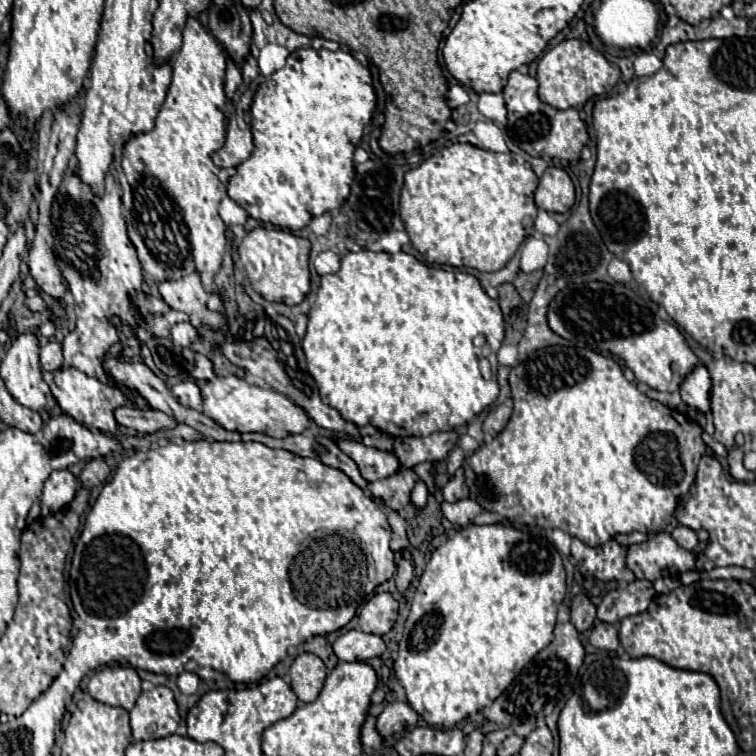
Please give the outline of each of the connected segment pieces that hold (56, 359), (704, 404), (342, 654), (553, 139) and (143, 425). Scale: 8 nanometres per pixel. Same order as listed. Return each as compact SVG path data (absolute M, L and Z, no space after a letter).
M47 342L41 348L41 368L47 372L55 372L61 368L61 344L59 342Z
M697 364L683 380L679 390L683 392L683 402L687 406L693 406L701 412L709 410L709 390L711 390L711 380L709 372L703 364Z
M347 630L333 642L333 652L345 662L363 662L385 652L385 642L381 636L367 634L361 630Z
M511 72L509 82L503 88L503 100L507 104L507 136L517 144L521 150L525 150L531 156L549 156L549 158L561 158L561 160L579 160L581 148L589 140L587 128L579 118L579 112L575 108L557 110L537 96L537 80L529 74Z
M123 406L117 408L115 412L115 420L125 426L125 428L133 428L137 432L147 432L153 434L157 430L171 430L177 426L177 420L173 416L167 416L159 410L141 410L137 406Z

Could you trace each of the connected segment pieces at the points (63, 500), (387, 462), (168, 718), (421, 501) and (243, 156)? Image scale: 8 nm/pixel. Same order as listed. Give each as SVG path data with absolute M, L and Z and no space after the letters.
M67 470L53 472L45 482L45 488L41 494L41 516L51 516L59 512L75 498L75 492L77 492L77 484L71 472Z
M339 440L339 448L357 462L361 476L371 482L371 478L385 478L399 470L399 460L393 452L383 452L377 448L369 448L357 440Z
M155 686L149 692L141 692L129 714L135 740L165 738L175 734L179 724L179 710L167 686Z
M418 481L411 492L410 500L417 509L423 509L427 504L428 489L423 481Z
M237 116L231 118L227 126L227 144L223 144L221 150L217 150L211 160L219 168L235 168L237 164L245 162L251 152L253 152L253 138L251 138L251 128L245 124L243 128L237 126Z

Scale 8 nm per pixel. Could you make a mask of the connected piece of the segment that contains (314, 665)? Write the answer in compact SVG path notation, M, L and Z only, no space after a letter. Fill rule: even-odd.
M309 652L299 654L289 668L291 688L297 694L297 698L305 704L313 702L319 696L325 676L327 676L327 666L319 656Z

